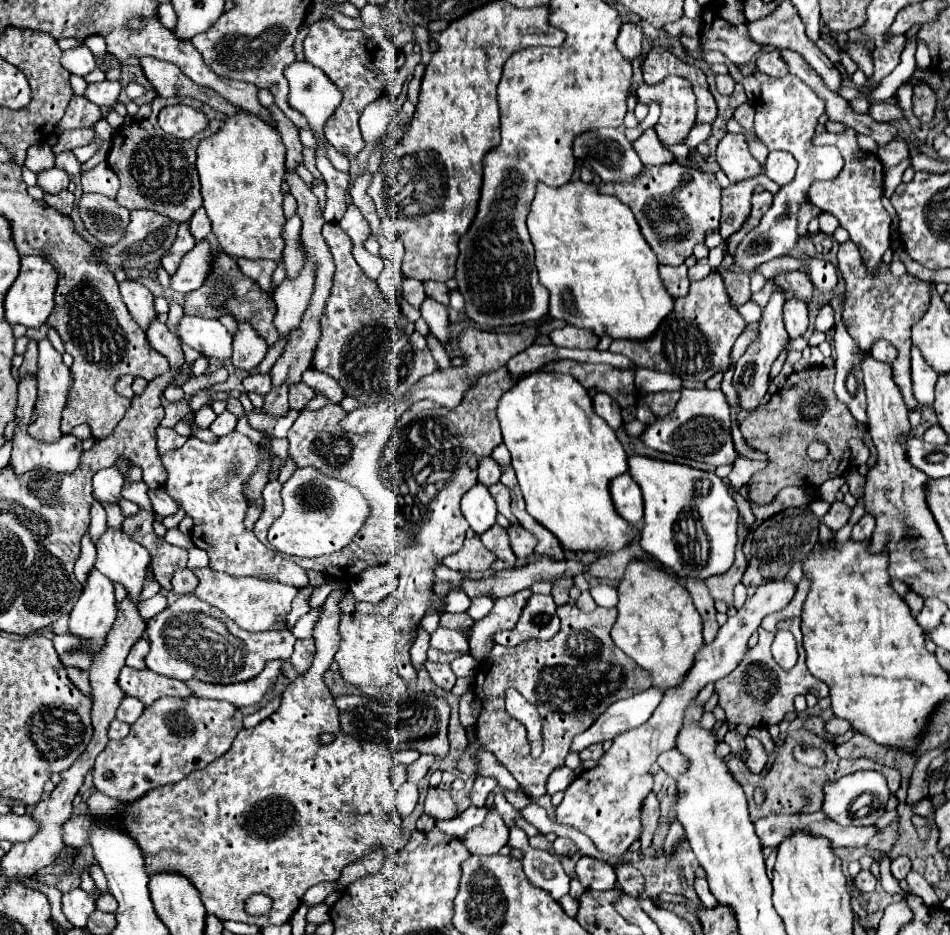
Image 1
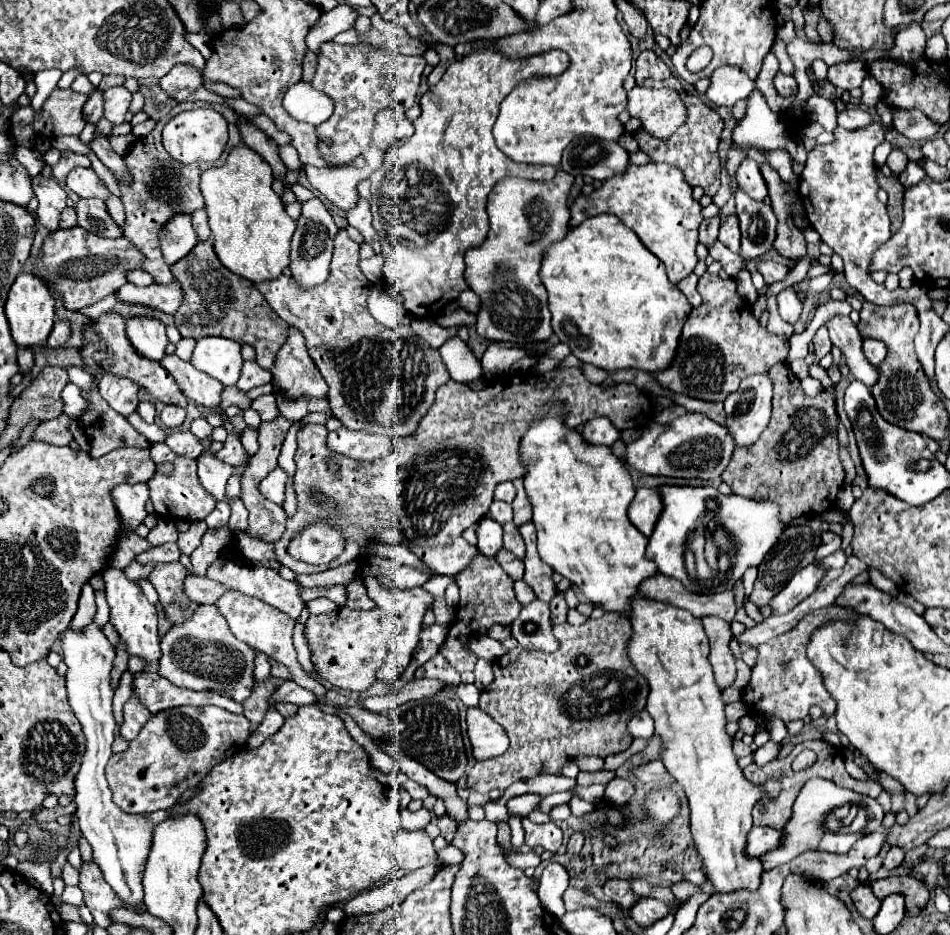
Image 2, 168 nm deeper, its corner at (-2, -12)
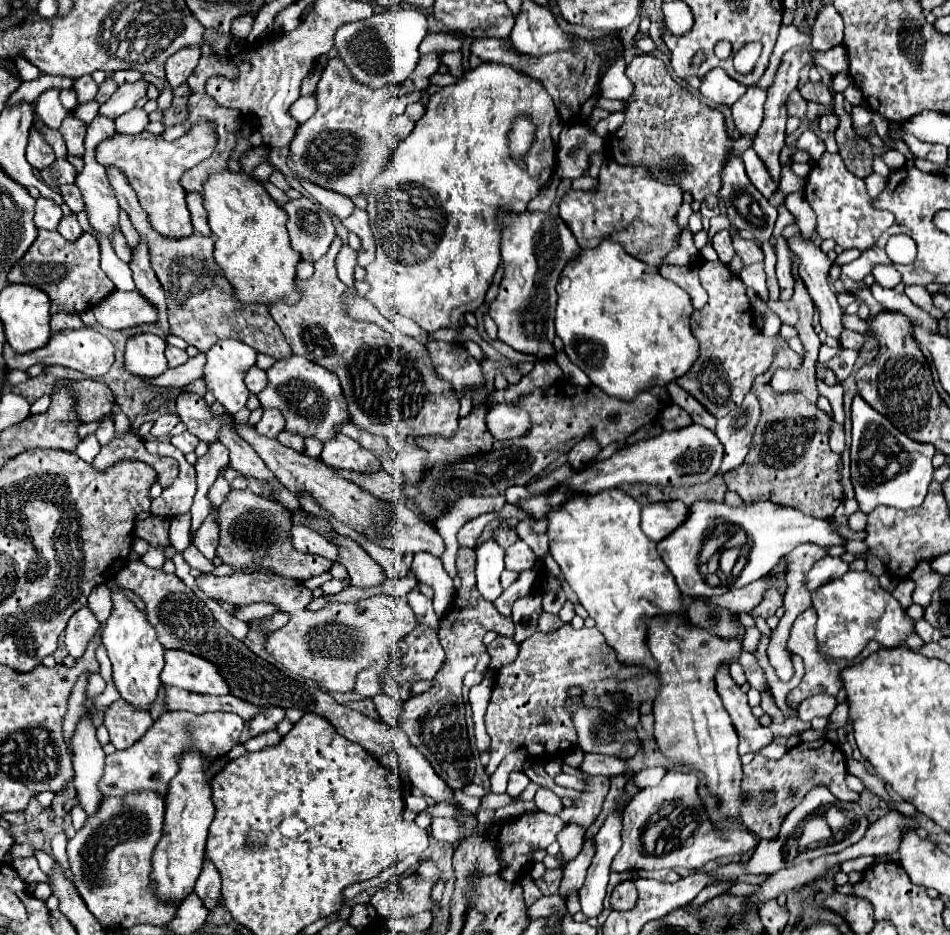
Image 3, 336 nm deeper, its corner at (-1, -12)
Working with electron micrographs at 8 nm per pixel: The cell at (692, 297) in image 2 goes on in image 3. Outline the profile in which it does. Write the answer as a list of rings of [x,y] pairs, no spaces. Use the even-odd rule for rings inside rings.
[[[692,262],[688,266],[662,266],[660,268],[660,274],[666,280],[672,280],[674,284],[678,284],[680,288],[684,288],[690,294],[692,306],[696,310],[702,308],[706,302],[706,292],[698,282],[698,268],[700,268],[700,262]]]

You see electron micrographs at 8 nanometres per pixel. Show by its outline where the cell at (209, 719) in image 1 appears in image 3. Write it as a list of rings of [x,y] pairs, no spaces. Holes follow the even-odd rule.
[[[164,712],[134,746],[106,756],[104,776],[98,786],[104,796],[126,796],[132,792],[152,790],[166,798],[168,784],[178,774],[178,760],[182,752],[194,748],[202,754],[204,760],[216,760],[226,756],[240,742],[242,728],[244,720],[238,714],[206,712],[194,716],[192,712]]]

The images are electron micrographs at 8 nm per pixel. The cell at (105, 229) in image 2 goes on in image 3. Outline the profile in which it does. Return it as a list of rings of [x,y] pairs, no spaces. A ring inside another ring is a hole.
[[[74,184],[60,186],[60,192],[62,192],[64,202],[70,206],[70,210],[72,210],[74,214],[86,212],[86,204],[82,204],[82,196],[80,196],[80,192],[78,192],[78,188],[76,188]]]

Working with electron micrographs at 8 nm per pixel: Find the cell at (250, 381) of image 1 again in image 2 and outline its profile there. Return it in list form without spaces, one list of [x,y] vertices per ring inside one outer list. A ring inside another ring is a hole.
[[[273,394],[259,396],[257,400],[253,400],[251,408],[259,412],[259,416],[261,416],[263,422],[271,422],[271,420],[275,420],[279,416],[279,408],[277,408],[277,402],[275,402]]]

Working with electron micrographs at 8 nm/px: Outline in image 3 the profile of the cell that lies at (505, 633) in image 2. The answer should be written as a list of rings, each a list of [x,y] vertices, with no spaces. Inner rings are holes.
[[[496,636],[494,642],[488,644],[488,654],[490,654],[490,668],[498,670],[504,664],[510,664],[516,654],[518,654],[518,644],[512,638],[504,638],[504,636]]]

